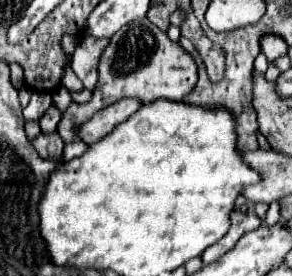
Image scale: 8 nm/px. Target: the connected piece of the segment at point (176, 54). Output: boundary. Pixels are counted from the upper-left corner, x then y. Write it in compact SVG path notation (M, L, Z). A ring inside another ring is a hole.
M146 17L134 21L128 27L122 27L104 47L100 55L100 65L98 65L98 85L92 93L92 99L86 103L70 103L70 107L64 111L58 133L60 137L70 143L74 141L74 129L88 121L96 111L102 107L112 105L118 99L132 97L138 99L140 103L150 103L154 99L170 99L170 101L182 101L190 89L194 89L198 81L198 71L196 63L186 53L180 43L172 43L166 33L162 33L156 25L152 25Z

